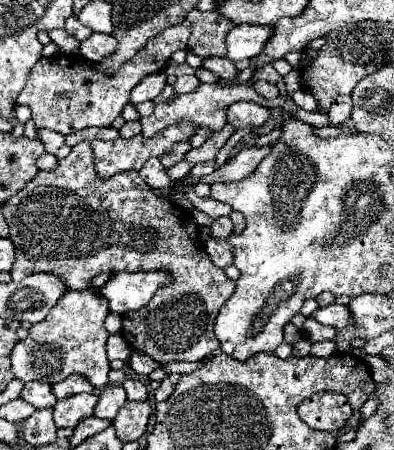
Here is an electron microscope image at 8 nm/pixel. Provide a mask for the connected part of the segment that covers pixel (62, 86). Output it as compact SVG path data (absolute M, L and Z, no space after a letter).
M189 21L179 23L179 27L171 27L155 35L145 43L139 53L117 71L117 75L101 75L91 67L83 65L81 57L75 55L57 55L57 57L41 57L37 65L31 69L27 85L17 97L19 105L29 105L33 111L33 121L37 129L47 127L61 135L69 135L73 131L85 127L109 127L113 119L121 115L121 109L129 103L131 89L147 75L159 73L167 67L171 55L179 49L187 47L189 39Z

